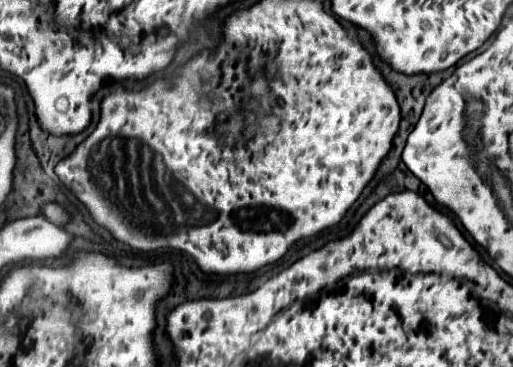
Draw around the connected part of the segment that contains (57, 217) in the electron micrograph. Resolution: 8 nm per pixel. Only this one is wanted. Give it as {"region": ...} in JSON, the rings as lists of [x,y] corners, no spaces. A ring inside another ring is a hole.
{"region":[[[47,203],[45,209],[43,209],[43,213],[45,213],[45,217],[47,217],[51,223],[55,223],[55,225],[59,225],[59,227],[63,227],[63,225],[69,221],[67,211],[61,209],[57,203]]]}

